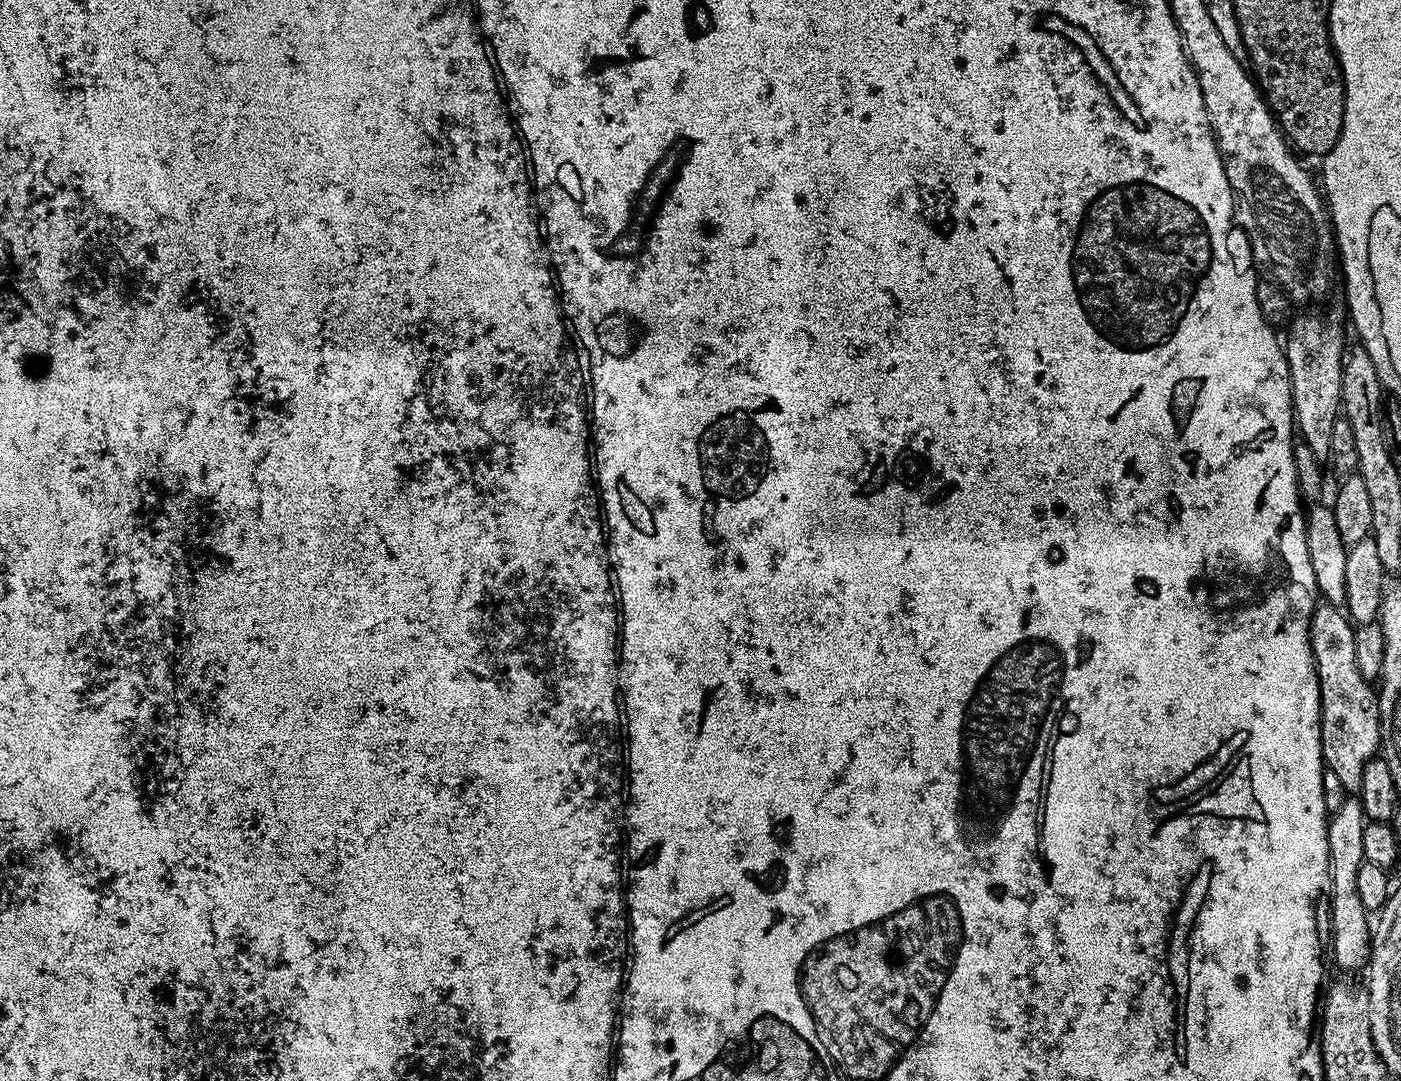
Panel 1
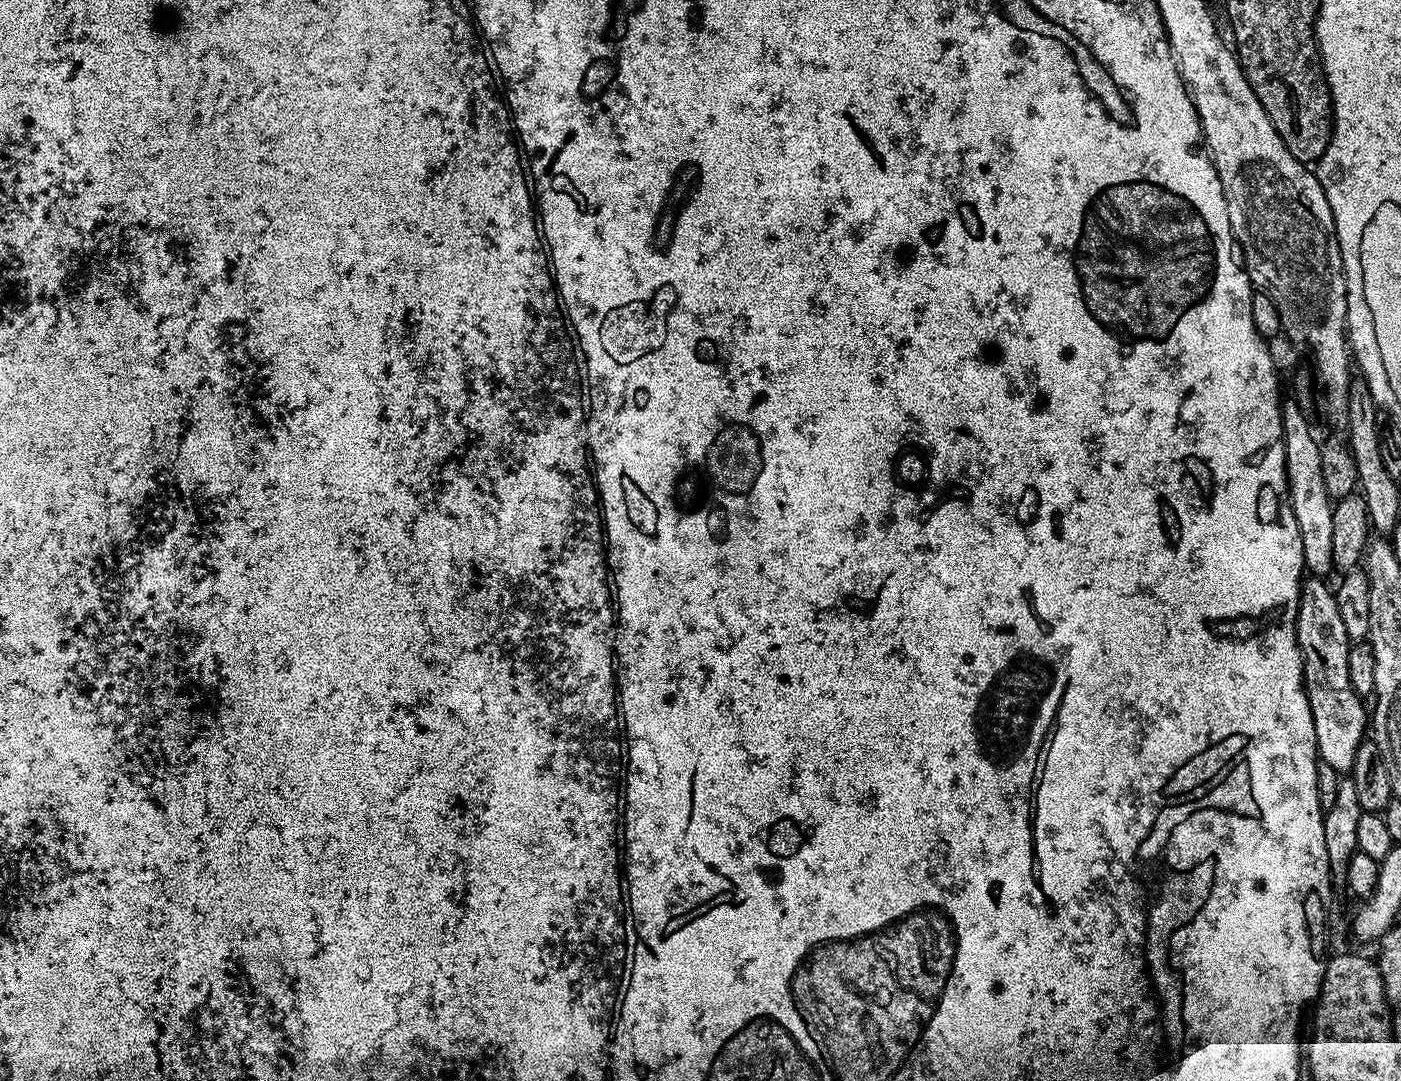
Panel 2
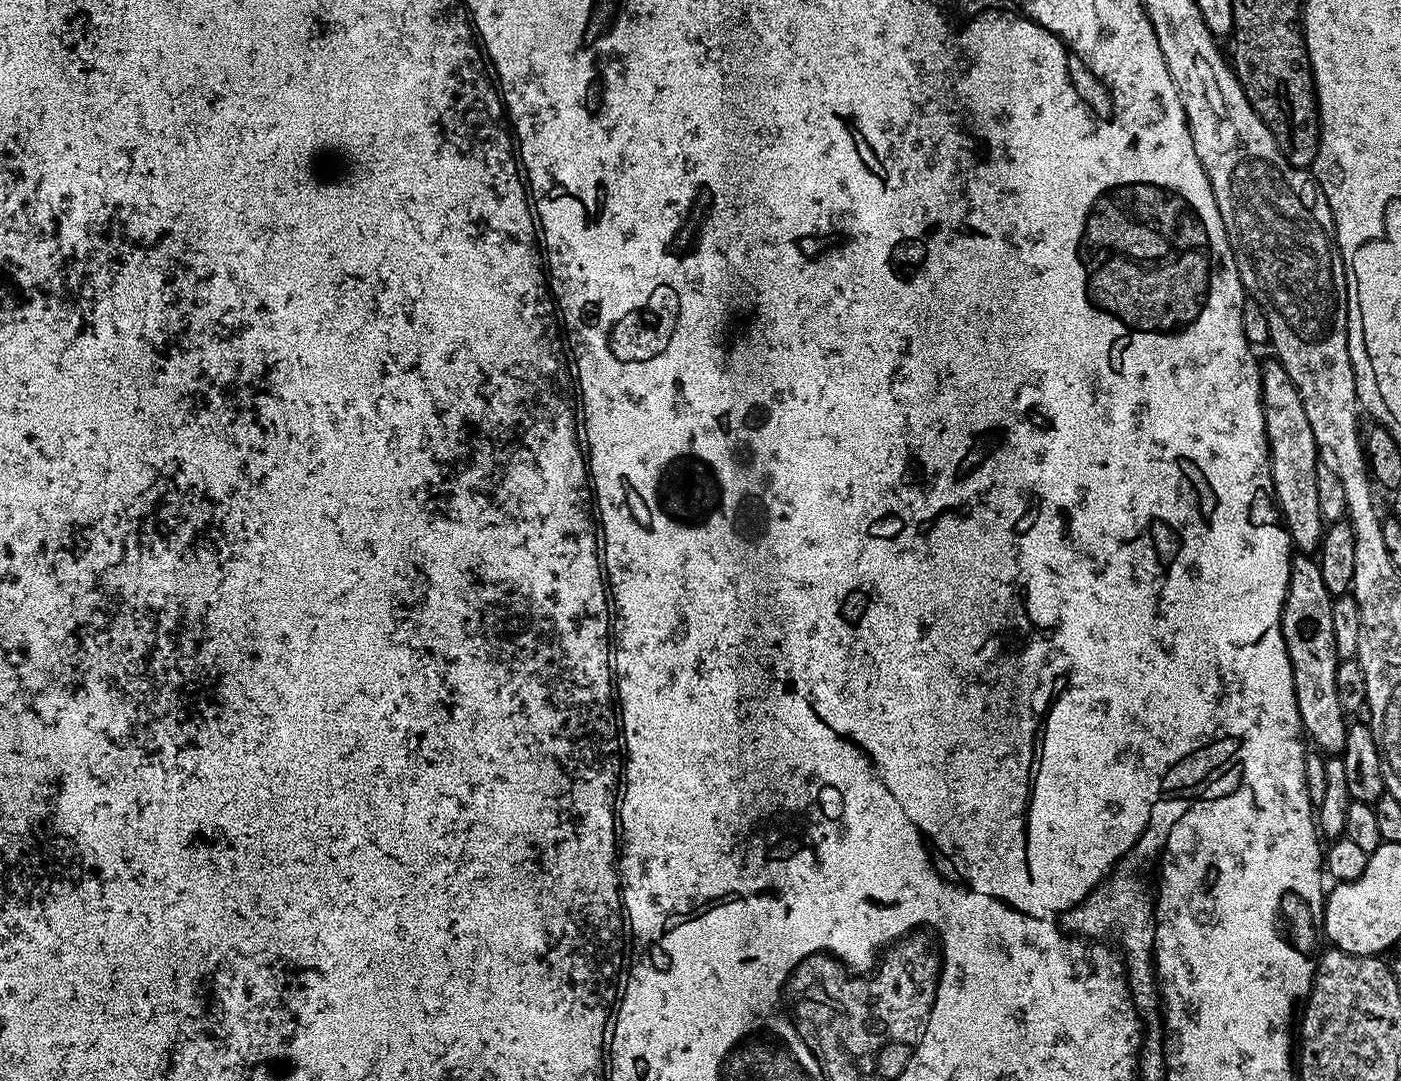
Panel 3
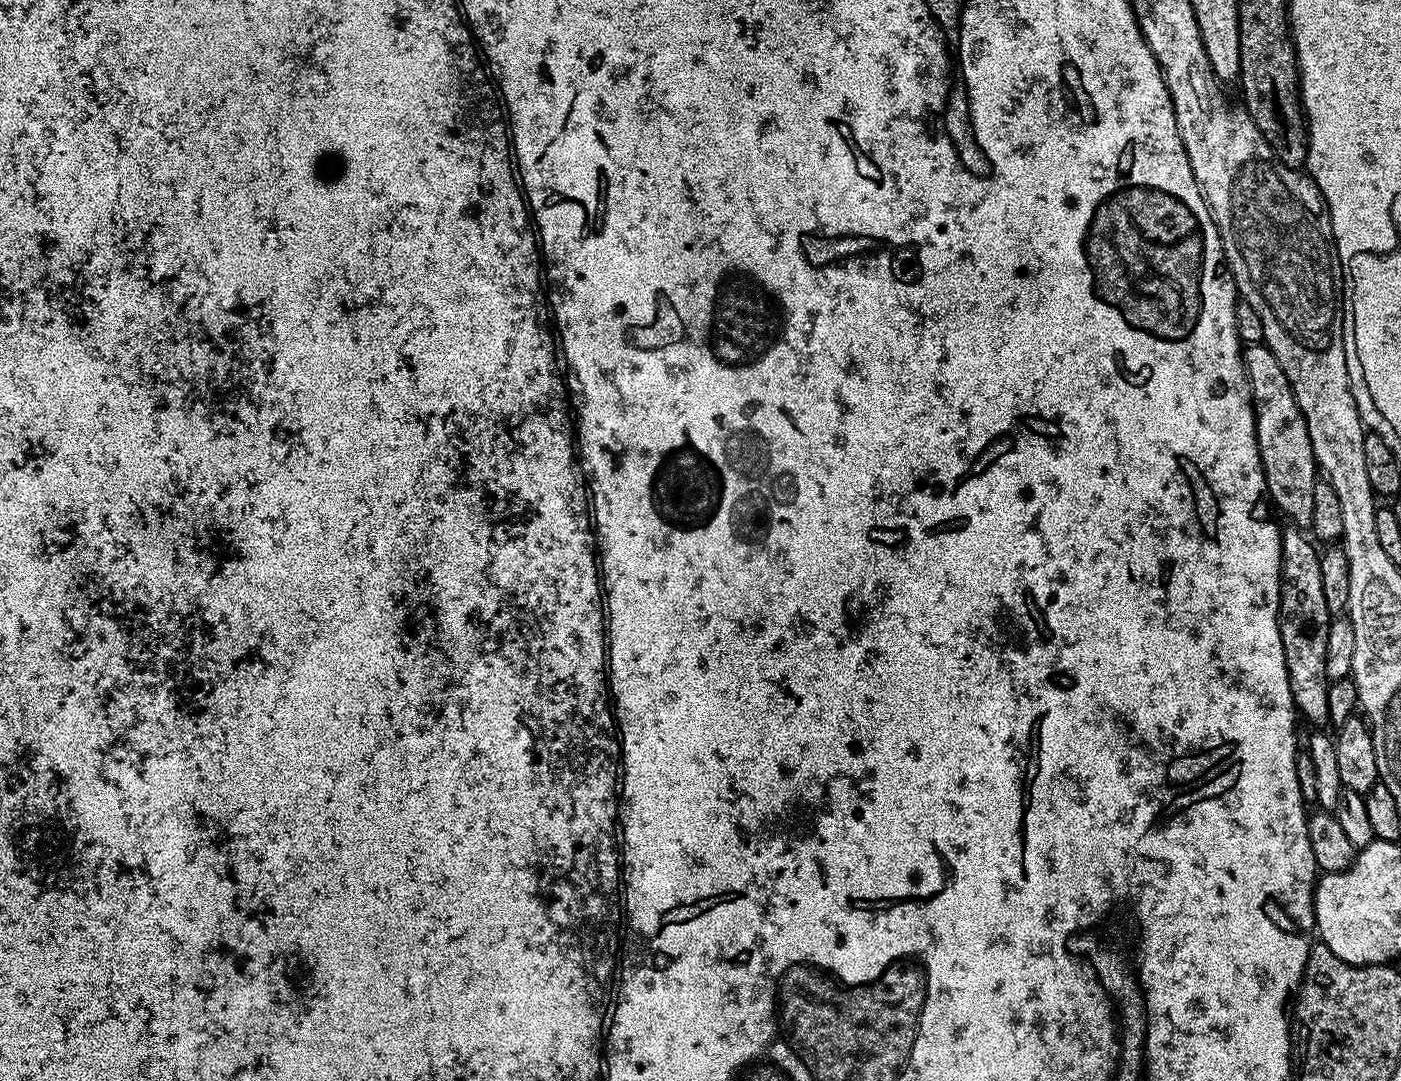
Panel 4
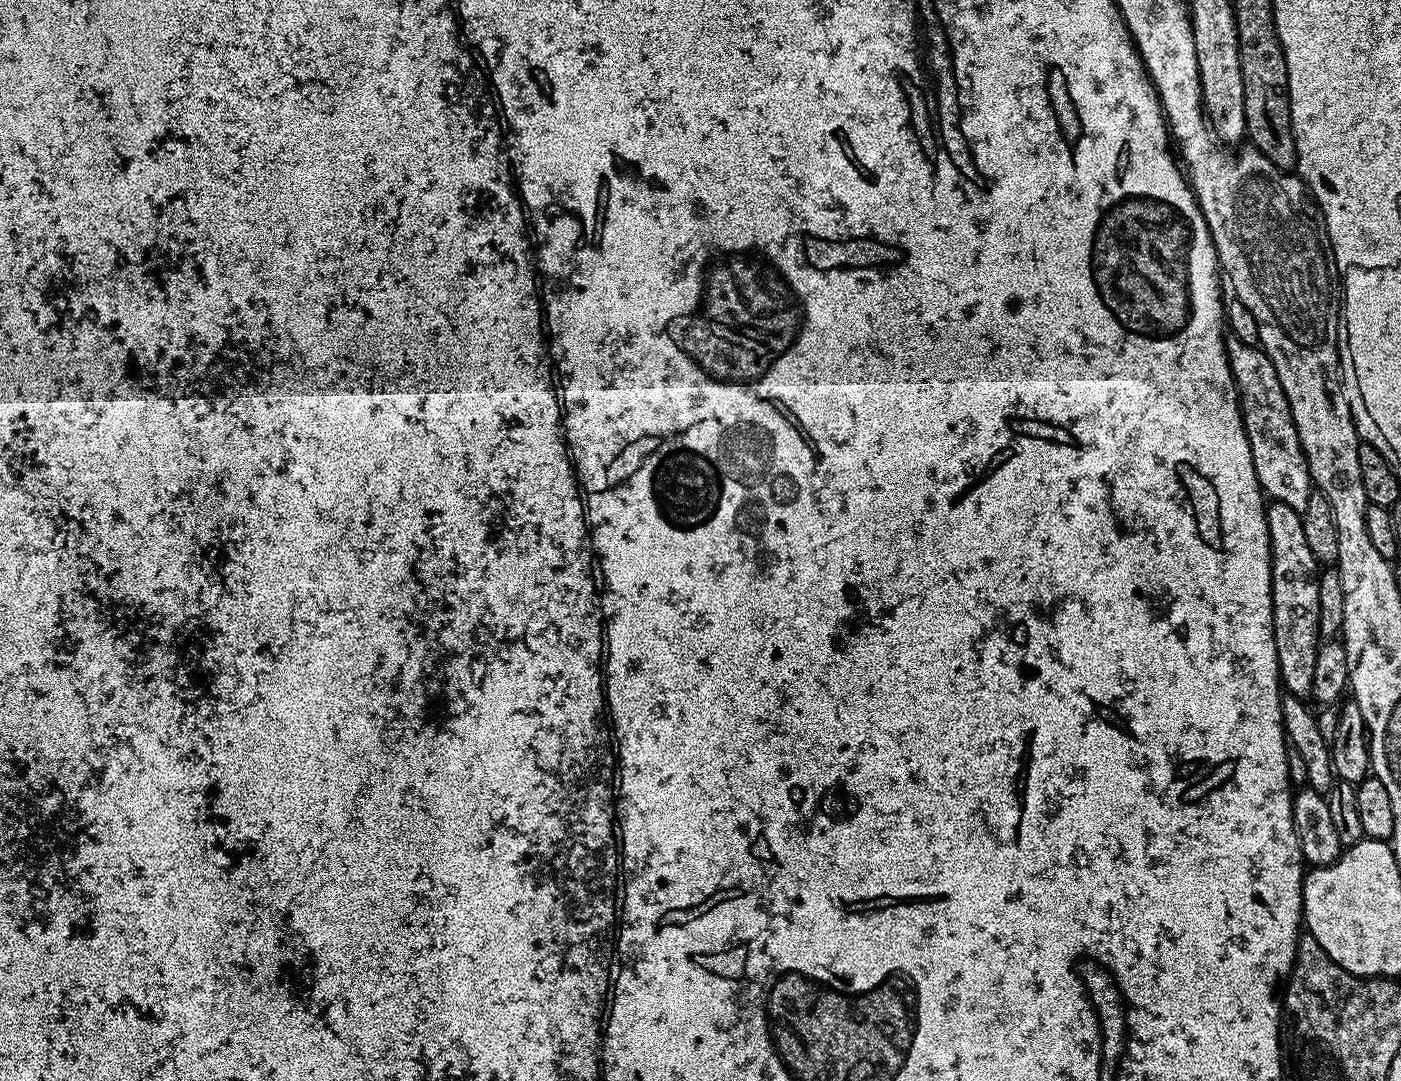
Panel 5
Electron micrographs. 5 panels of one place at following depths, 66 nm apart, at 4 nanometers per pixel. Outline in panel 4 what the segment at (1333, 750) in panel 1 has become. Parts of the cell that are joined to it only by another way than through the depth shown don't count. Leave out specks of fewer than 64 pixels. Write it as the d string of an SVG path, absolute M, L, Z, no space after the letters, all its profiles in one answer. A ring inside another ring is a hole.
M1288 526L1288 528L1283 529L1280 545L1282 546L1280 578L1283 581L1280 590L1280 633L1282 634L1282 646L1286 654L1286 670L1290 678L1290 690L1296 703L1297 713L1303 719L1305 716L1310 723L1316 724L1312 726L1324 726L1324 724L1329 723L1328 685L1330 683L1326 674L1326 634L1334 616L1326 606L1326 597L1322 591L1320 552L1318 548L1315 548L1317 545L1301 529L1295 526Z

